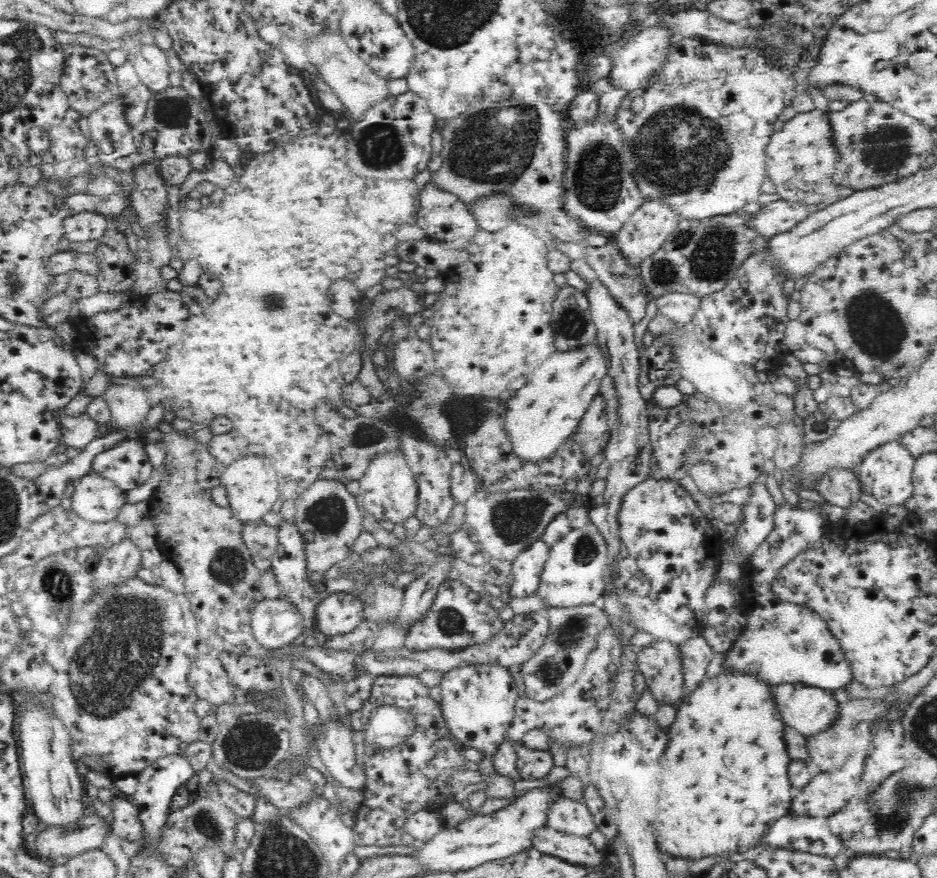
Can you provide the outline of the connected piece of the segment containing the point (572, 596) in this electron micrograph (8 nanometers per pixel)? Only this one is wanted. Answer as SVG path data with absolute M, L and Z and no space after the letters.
M584 521L561 541L550 546L550 556L541 574L535 596L545 607L572 608L580 605L600 605L609 588L609 550L606 538L598 526Z

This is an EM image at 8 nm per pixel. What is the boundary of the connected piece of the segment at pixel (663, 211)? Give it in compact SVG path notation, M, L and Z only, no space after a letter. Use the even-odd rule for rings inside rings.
M644 201L626 225L615 232L617 246L630 265L638 266L644 257L661 249L676 233L681 219L661 204Z

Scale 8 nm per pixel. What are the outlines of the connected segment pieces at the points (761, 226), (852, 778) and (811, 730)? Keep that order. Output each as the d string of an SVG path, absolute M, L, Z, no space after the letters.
M777 198L772 204L764 206L758 214L754 214L756 230L774 238L778 234L788 232L800 220L804 220L812 210L801 203L790 203Z
M863 752L855 753L850 756L850 760L846 762L842 772L836 774L817 774L814 773L807 788L802 791L795 792L792 797L792 813L798 815L807 814L825 820L833 812L843 810L857 796L857 787L861 783L861 777L866 773L865 763L863 760Z
M774 685L774 695L785 724L803 738L830 728L840 715L840 699L818 687Z

